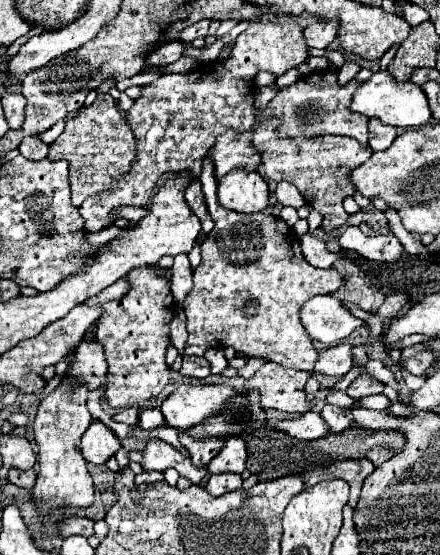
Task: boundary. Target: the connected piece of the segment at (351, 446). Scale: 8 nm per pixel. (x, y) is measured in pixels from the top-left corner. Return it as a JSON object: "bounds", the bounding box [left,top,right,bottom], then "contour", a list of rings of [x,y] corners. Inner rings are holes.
{"bounds":[240,426,406,482],"contour":[[[358,426],[348,428],[342,434],[328,432],[326,436],[310,442],[296,440],[284,432],[270,428],[260,428],[250,434],[240,434],[240,438],[244,438],[244,442],[248,444],[248,470],[258,476],[258,482],[276,480],[290,474],[302,474],[308,470],[318,470],[346,458],[364,458],[368,448],[374,446],[388,446],[394,450],[394,454],[397,454],[402,451],[406,443],[405,436],[400,430],[364,430]]]}

